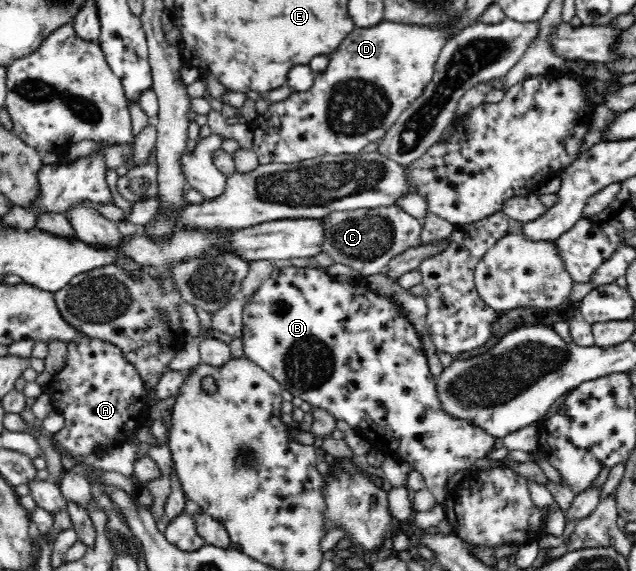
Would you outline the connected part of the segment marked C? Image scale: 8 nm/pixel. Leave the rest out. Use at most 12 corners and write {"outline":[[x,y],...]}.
{"outline":[[400,206],[331,211],[322,252],[362,277],[421,245]]}

